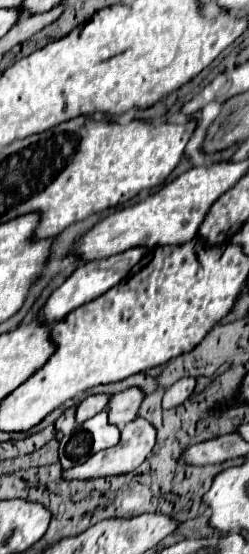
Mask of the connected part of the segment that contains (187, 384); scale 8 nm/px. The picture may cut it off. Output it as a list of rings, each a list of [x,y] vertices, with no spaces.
[[[184,377],[184,379],[176,381],[172,387],[166,389],[166,395],[162,399],[162,407],[172,409],[172,407],[182,405],[186,399],[190,399],[190,395],[194,393],[194,387],[196,387],[194,377]]]

